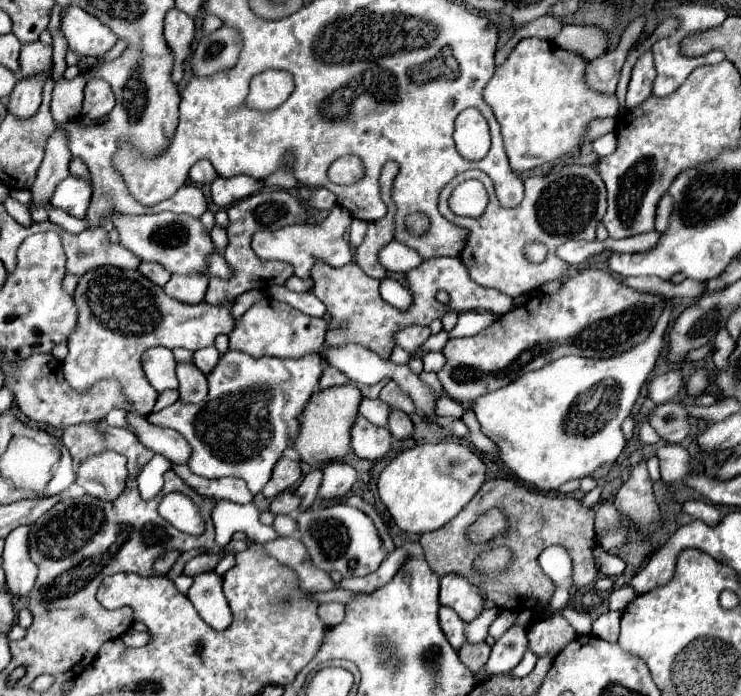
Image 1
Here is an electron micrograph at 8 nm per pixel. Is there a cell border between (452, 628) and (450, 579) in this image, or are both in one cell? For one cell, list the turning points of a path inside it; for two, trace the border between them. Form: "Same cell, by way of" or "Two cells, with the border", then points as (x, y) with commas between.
Two cells, with the border (440, 605), (455, 610), (455, 612), (457, 612), (458, 614), (458, 617), (461, 617), (461, 620), (465, 621), (466, 623)

